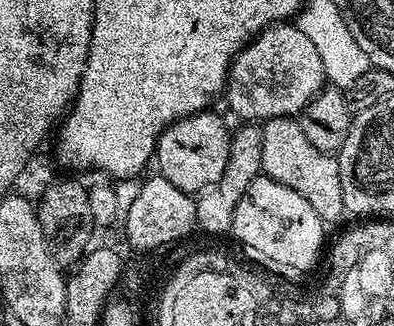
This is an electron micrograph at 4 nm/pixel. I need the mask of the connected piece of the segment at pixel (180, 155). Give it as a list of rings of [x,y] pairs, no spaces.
[[[204,112],[178,118],[172,126],[166,126],[159,144],[155,148],[158,173],[169,180],[174,187],[192,196],[197,196],[205,188],[217,184],[229,164],[229,148],[232,131],[227,130],[227,122],[219,114]]]

